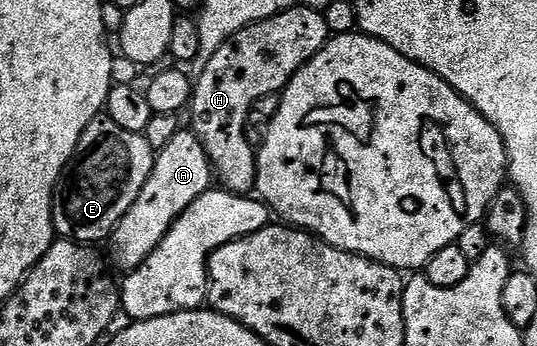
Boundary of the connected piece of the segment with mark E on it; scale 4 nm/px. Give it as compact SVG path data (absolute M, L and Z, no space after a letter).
M105 117L93 119L84 129L72 157L66 162L66 168L58 179L58 187L54 191L54 230L61 238L72 239L76 243L98 245L98 242L109 240L114 234L114 226L121 221L124 213L132 209L136 197L140 197L140 189L148 181L154 168L156 152L148 145L145 134L128 133L128 129L120 129L116 121Z

